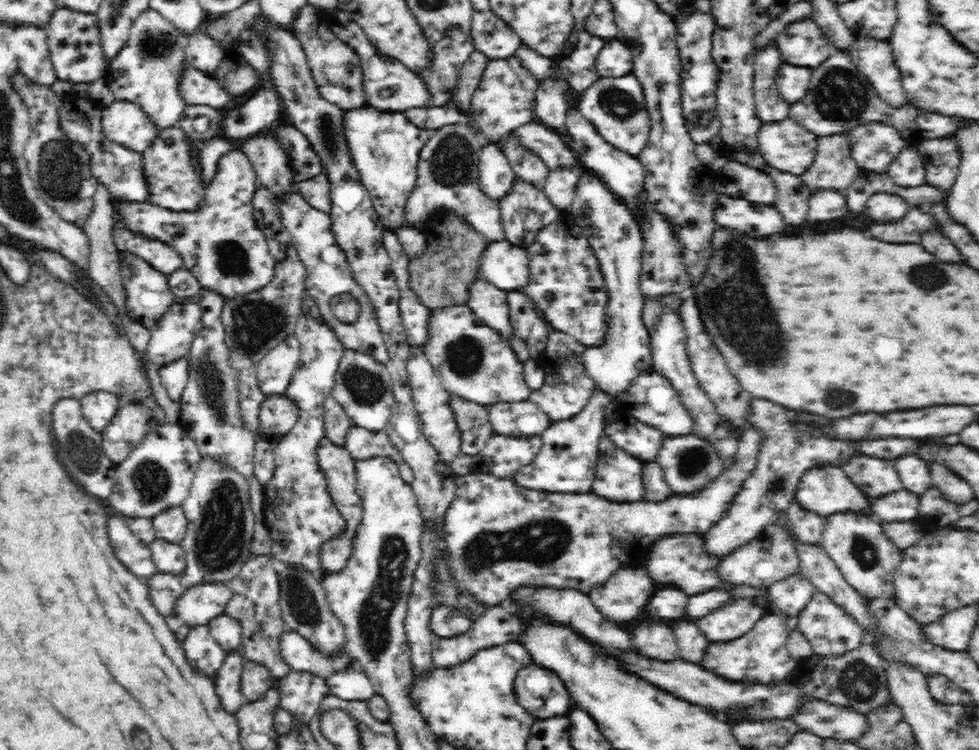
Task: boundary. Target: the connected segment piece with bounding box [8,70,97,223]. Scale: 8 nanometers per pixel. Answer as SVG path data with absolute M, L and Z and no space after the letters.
M22 70L10 71L8 76L11 89L28 109L30 136L23 155L37 195L68 222L76 223L79 217L84 220L92 208L97 178L92 174L91 151L63 129L64 96L54 92L50 85L28 79Z

